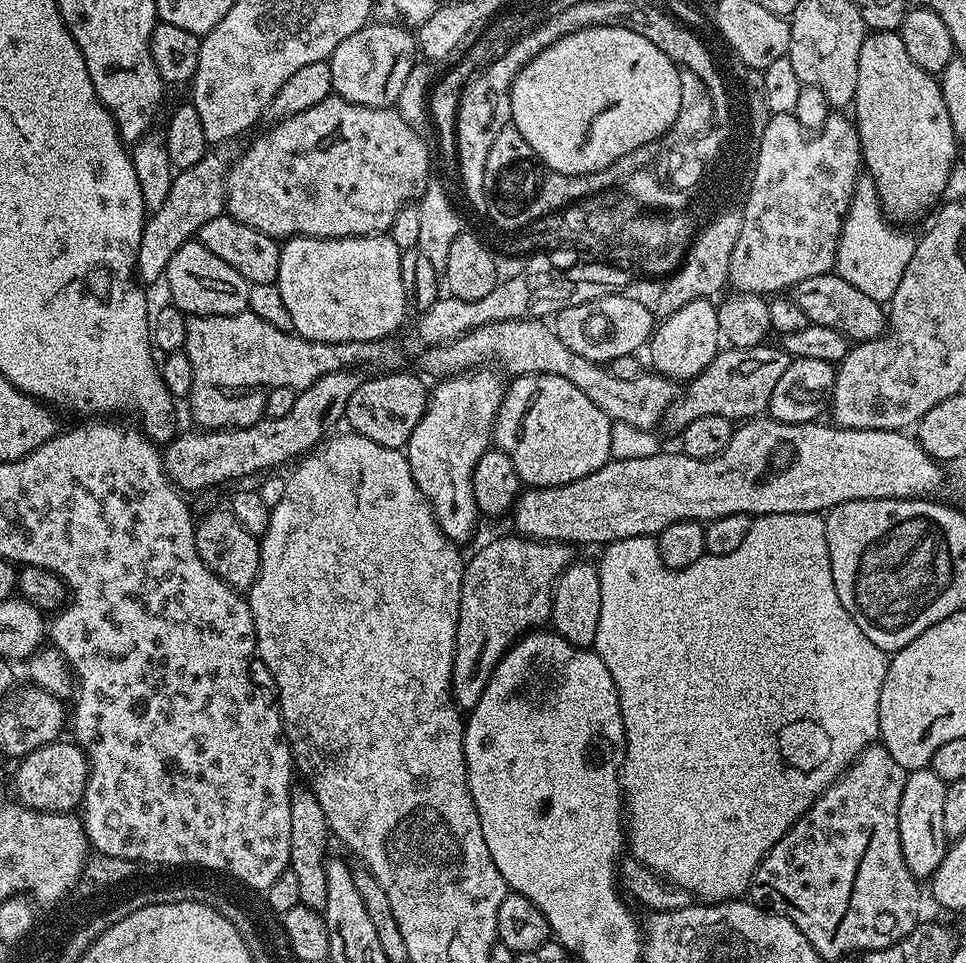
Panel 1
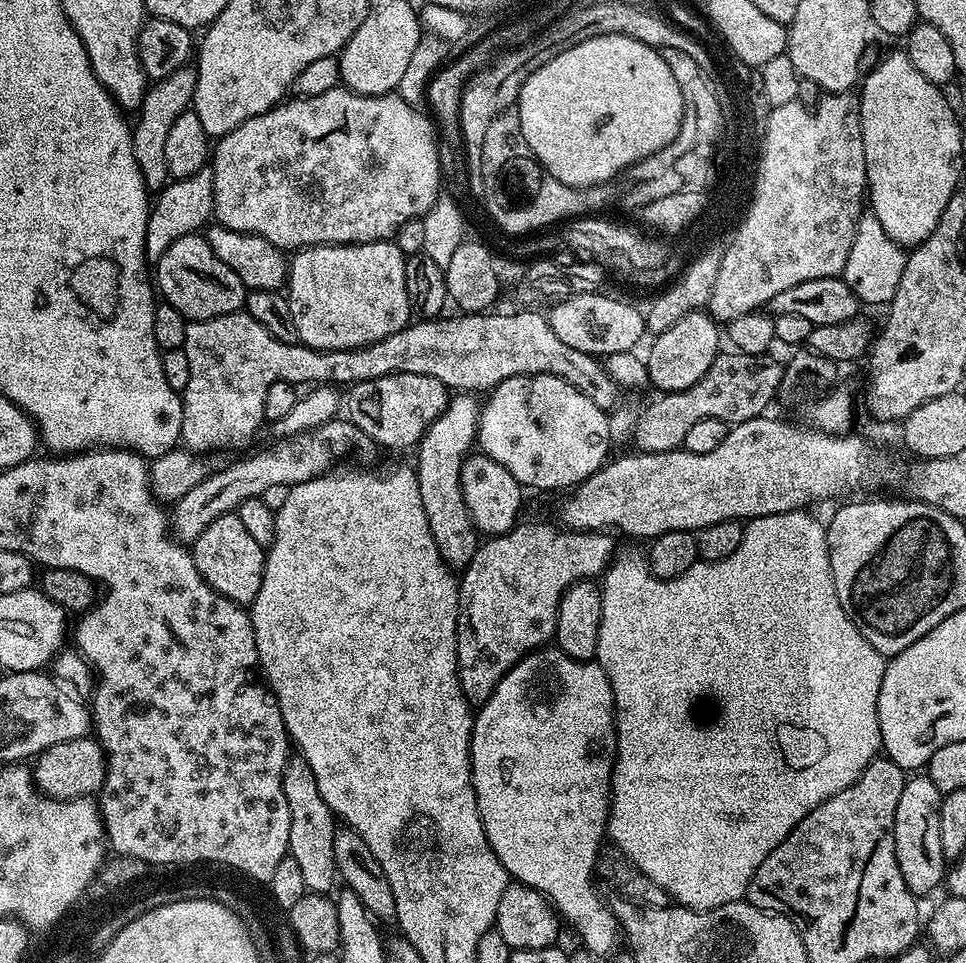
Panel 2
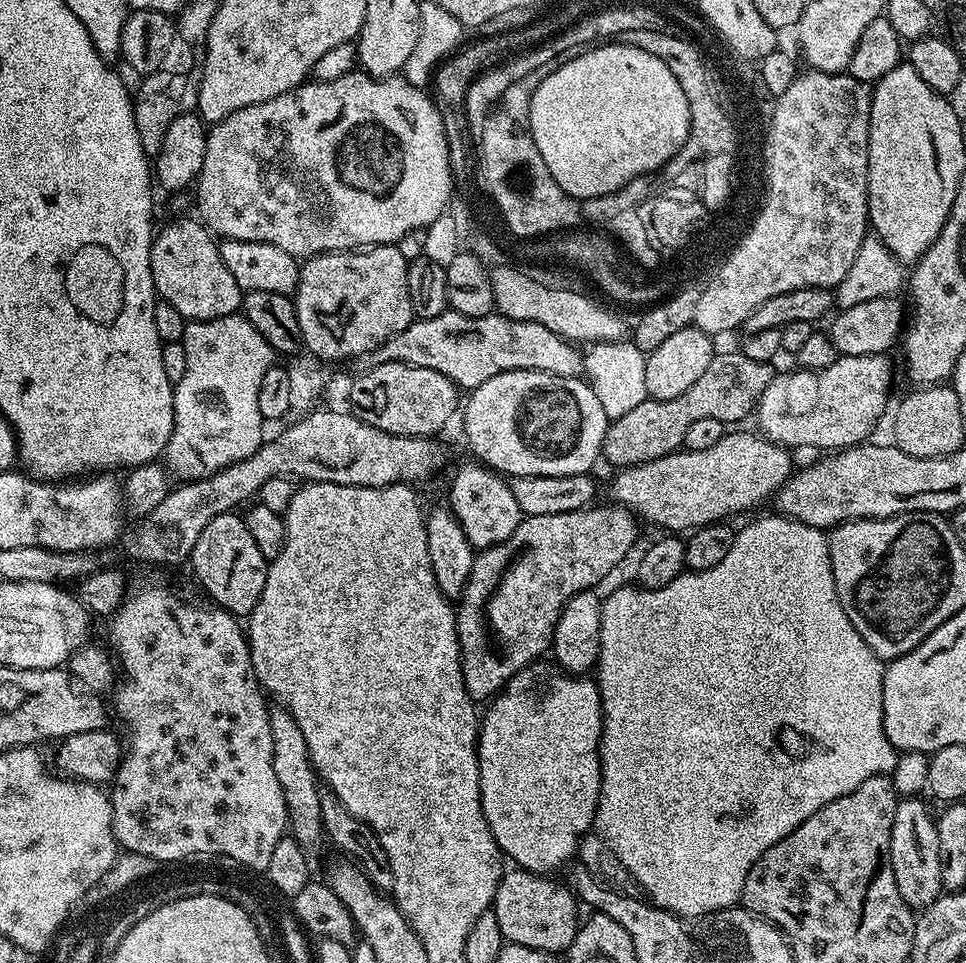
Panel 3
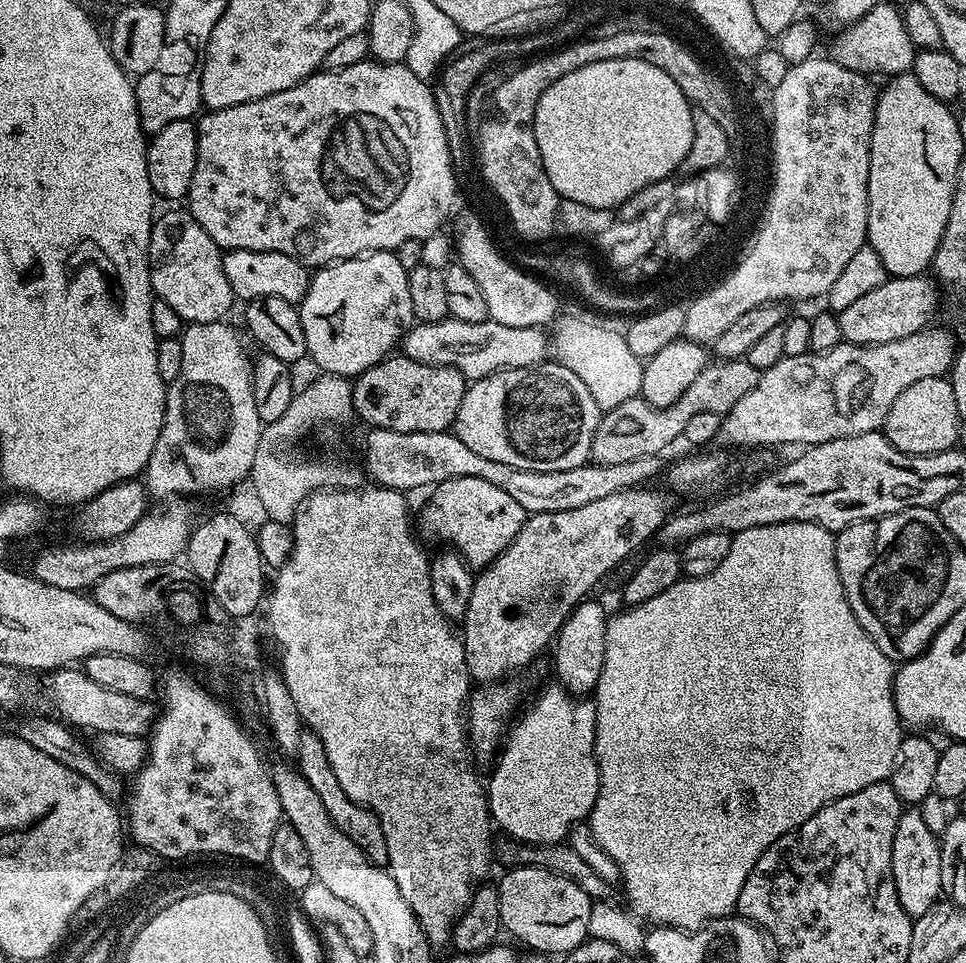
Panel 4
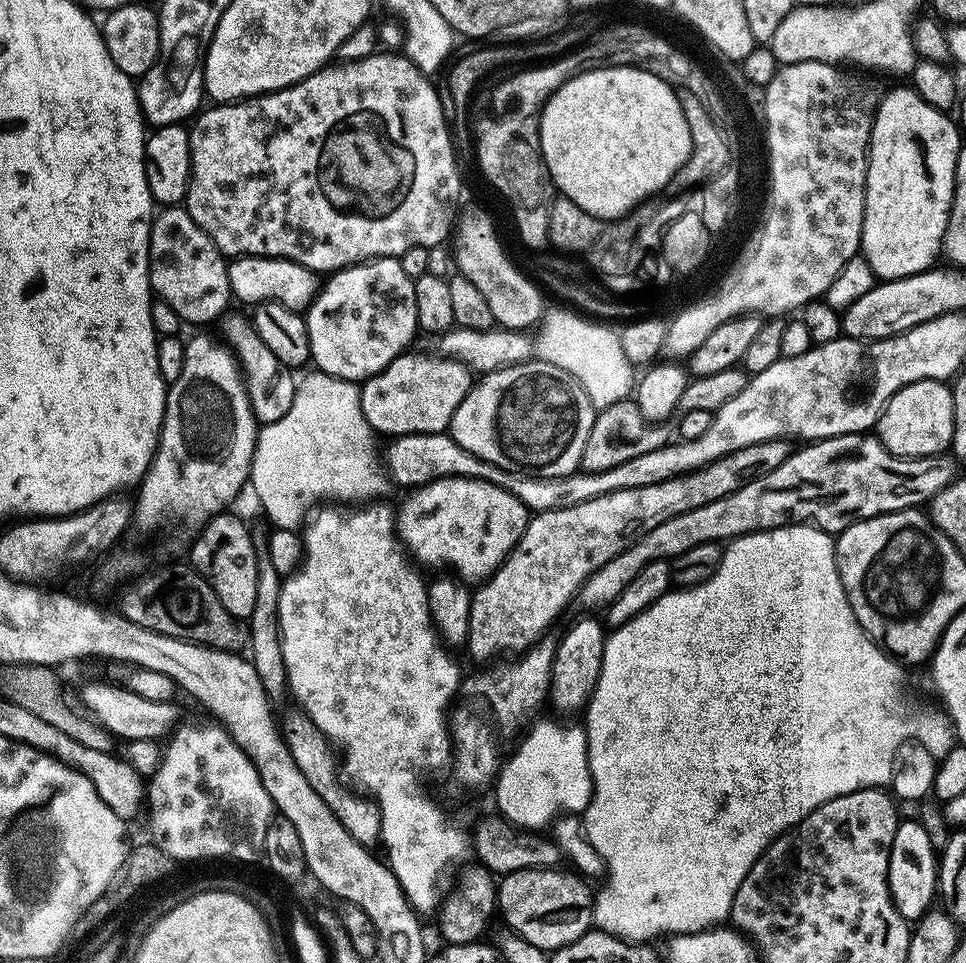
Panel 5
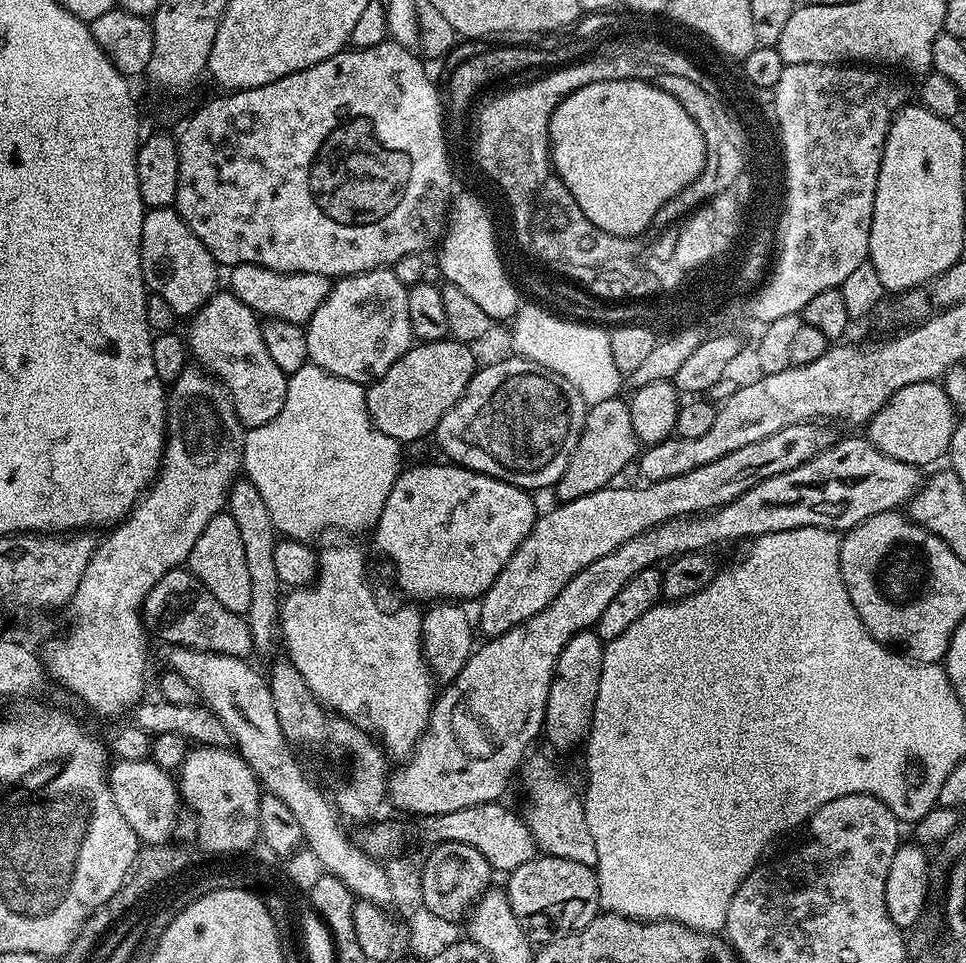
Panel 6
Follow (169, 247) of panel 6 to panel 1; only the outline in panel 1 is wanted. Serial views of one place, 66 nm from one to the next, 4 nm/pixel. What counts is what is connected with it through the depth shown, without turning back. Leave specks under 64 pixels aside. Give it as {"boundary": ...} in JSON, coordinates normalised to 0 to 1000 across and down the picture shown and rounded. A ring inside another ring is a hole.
{"boundary":[[[206,248],[194,249],[183,260],[172,276],[168,291],[171,296],[174,294],[177,319],[195,328],[241,328],[257,323],[257,291],[251,289],[242,276],[234,276],[234,272]]]}

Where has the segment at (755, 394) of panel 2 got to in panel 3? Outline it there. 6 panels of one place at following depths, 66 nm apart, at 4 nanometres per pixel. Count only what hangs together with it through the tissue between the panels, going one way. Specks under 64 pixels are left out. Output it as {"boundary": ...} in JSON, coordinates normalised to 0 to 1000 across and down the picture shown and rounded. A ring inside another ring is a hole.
{"boundary":[[[768,363],[762,366],[742,364],[738,369],[735,380],[731,380],[727,393],[714,401],[714,405],[702,409],[702,413],[693,415],[676,415],[670,413],[661,417],[644,433],[635,435],[625,452],[623,466],[624,477],[638,482],[639,487],[649,486],[664,481],[667,471],[690,471],[701,468],[710,455],[710,447],[714,447],[723,434],[743,434],[751,442],[762,442],[765,436],[780,431],[783,418],[789,413],[789,405],[797,401],[801,383],[798,377],[781,376],[781,372],[772,372]]]}

